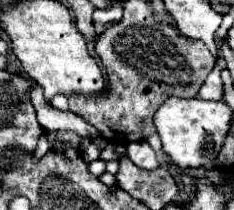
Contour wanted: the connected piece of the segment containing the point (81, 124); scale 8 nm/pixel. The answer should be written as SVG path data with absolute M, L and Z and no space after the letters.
M32 86L32 104L36 108L38 114L38 122L44 130L48 132L56 132L56 130L72 130L82 138L96 138L98 130L94 126L90 126L84 118L80 118L74 112L64 112L58 110L54 106L50 106L44 96L40 86Z

